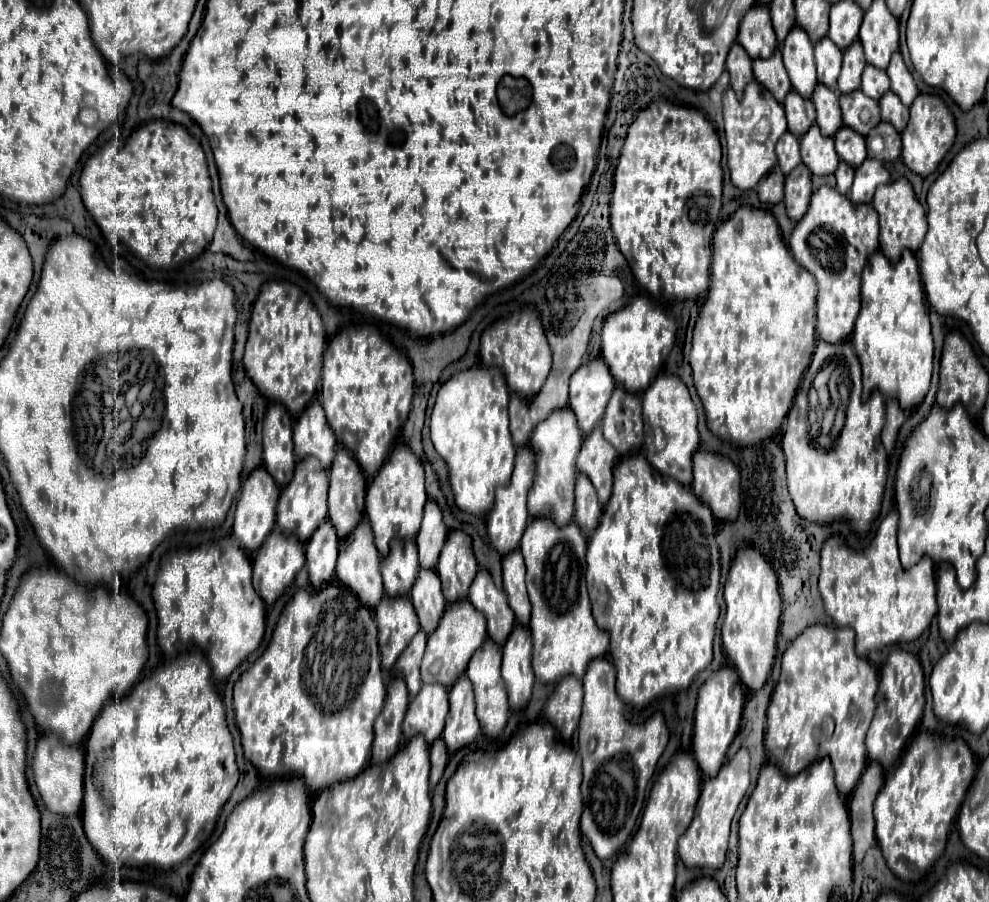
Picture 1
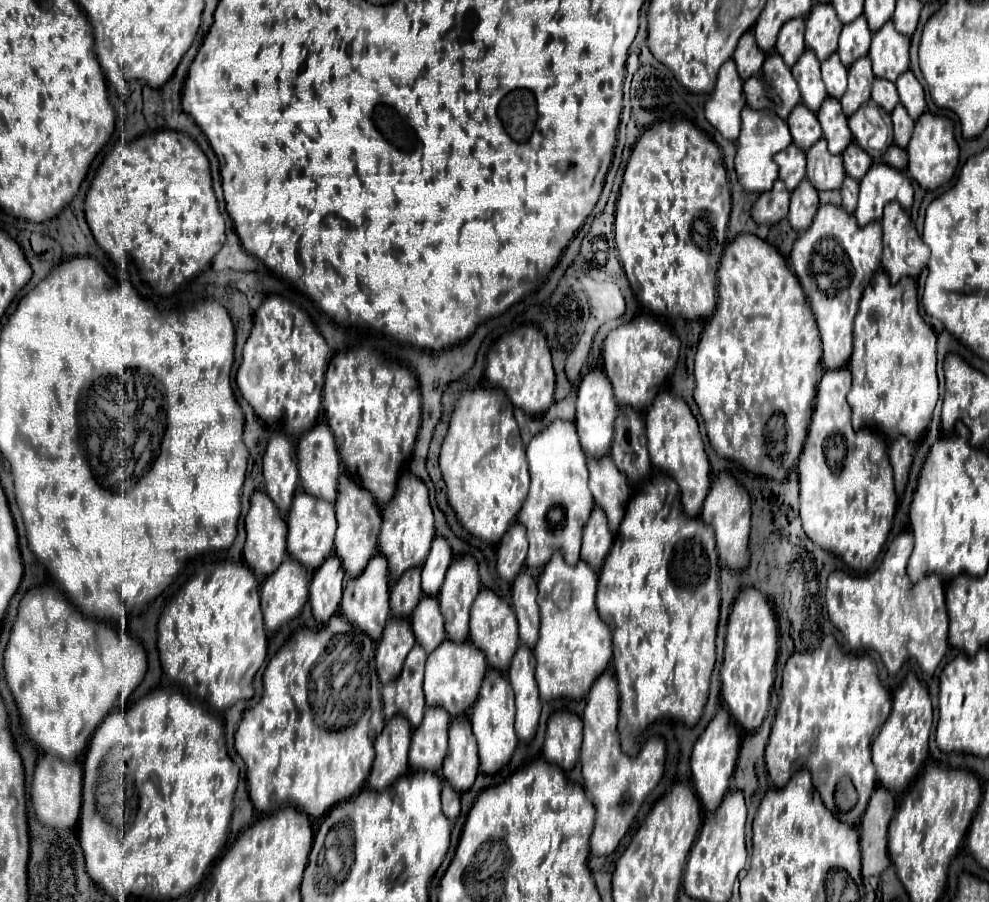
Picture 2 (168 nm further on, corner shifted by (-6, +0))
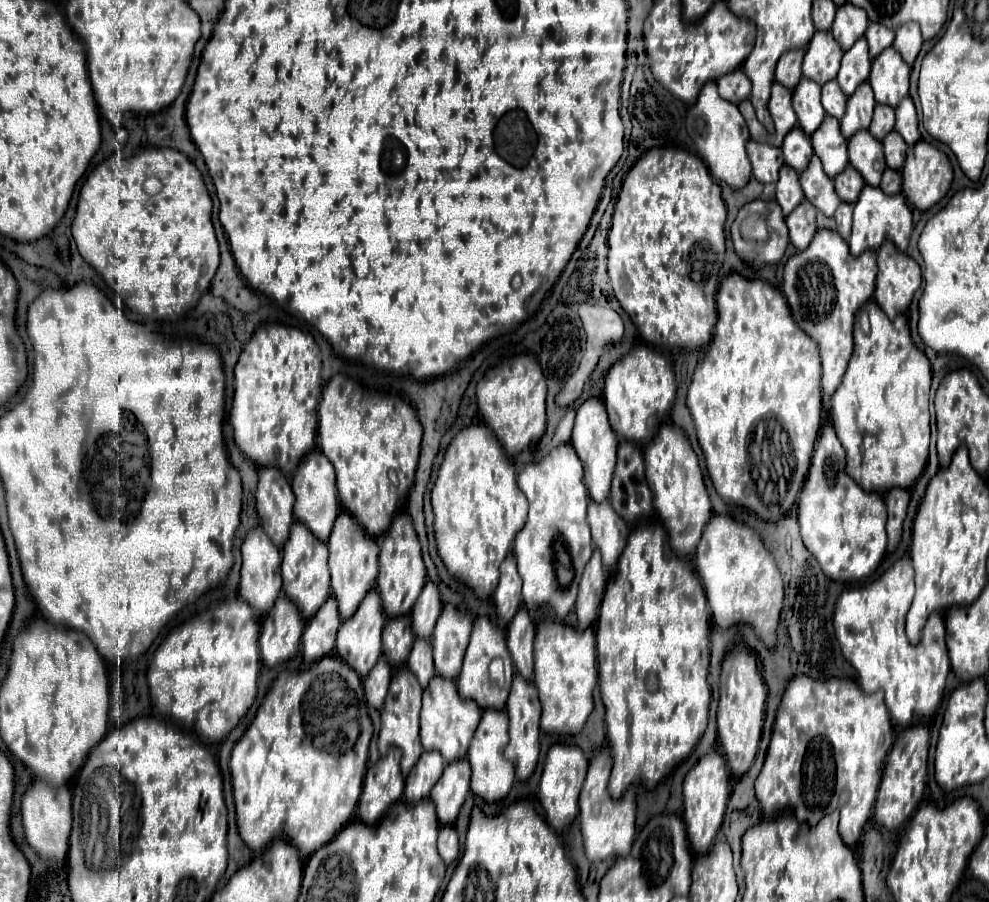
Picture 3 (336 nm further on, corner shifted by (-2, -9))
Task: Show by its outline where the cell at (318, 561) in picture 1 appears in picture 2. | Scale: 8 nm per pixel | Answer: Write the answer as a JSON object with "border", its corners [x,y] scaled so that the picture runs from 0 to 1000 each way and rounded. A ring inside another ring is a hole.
{"border":[[[334,616],[324,630],[322,636],[315,636],[313,643],[313,674],[320,687],[320,694],[328,694],[344,676],[348,654],[348,630],[342,616]]]}

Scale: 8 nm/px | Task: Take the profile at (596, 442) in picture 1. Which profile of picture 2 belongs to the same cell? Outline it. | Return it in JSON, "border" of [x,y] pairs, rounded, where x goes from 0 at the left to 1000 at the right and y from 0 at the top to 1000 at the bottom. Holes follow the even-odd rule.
{"border":[[[617,506],[613,508],[597,508],[595,510],[595,539],[599,543],[603,561],[607,561],[615,574],[615,585],[619,592],[625,590],[625,583],[633,570],[633,559],[637,554],[637,539],[633,530],[629,530],[627,521],[621,521],[621,512]]]}

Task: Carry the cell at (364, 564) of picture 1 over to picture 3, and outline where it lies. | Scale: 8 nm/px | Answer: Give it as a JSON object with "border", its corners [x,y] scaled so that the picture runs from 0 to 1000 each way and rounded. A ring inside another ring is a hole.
{"border":[[[374,653],[358,682],[350,688],[346,688],[342,697],[342,708],[340,708],[340,726],[344,726],[354,739],[362,744],[364,751],[370,751],[374,742],[380,737],[384,724],[386,724],[386,697],[388,697],[390,684],[386,682],[386,669],[382,669],[382,655]]]}

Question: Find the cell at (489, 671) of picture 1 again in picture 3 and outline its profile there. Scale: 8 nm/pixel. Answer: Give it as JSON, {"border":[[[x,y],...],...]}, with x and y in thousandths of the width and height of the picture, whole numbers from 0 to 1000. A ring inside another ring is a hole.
{"border":[[[489,786],[485,804],[475,822],[473,828],[473,844],[477,848],[477,879],[491,886],[491,888],[504,888],[508,886],[518,868],[520,868],[520,848],[512,841],[510,830],[516,824],[514,813],[514,793],[508,786]]]}

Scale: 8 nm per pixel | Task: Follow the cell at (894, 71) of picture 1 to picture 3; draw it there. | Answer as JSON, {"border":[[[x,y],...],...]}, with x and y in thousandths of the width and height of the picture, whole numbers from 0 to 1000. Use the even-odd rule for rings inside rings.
{"border":[[[920,108],[912,110],[912,114],[906,119],[906,139],[904,139],[904,143],[914,152],[914,156],[918,161],[924,161],[930,154],[928,127],[926,127],[924,112]]]}

